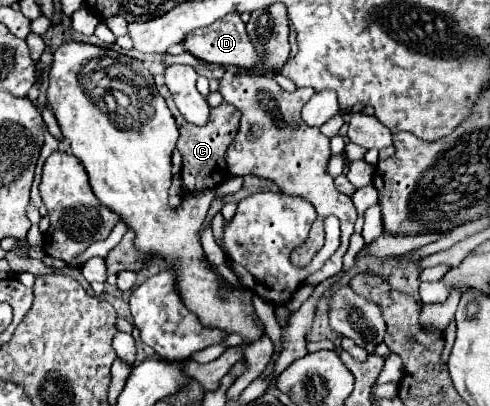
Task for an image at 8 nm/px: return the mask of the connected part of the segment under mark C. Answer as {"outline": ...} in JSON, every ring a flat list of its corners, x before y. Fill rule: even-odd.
{"outline":[[160,86,158,92,166,98,166,104,168,104,172,116,176,118,176,124,178,124,178,130,180,130,178,150,182,152,182,166,184,166,182,168,182,182,184,182,184,188,188,192,198,192,198,190,204,190,204,188,216,188,218,182,222,182,228,176,224,152,226,152,226,148,230,146,230,142,234,140,234,136,238,132,240,112,234,106,230,106,230,104,224,102,220,108,214,108,210,112,210,120,208,120,206,126,194,126,194,124,186,122,178,114,176,104,172,102,172,94,168,92,166,86]]}

